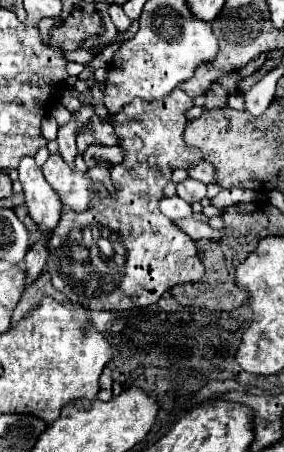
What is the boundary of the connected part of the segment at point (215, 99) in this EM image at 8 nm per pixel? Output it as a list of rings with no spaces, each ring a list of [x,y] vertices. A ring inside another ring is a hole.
[[[211,86],[211,90],[207,92],[207,104],[205,104],[205,108],[211,110],[215,106],[225,106],[225,102],[227,102],[225,90],[221,86]]]

